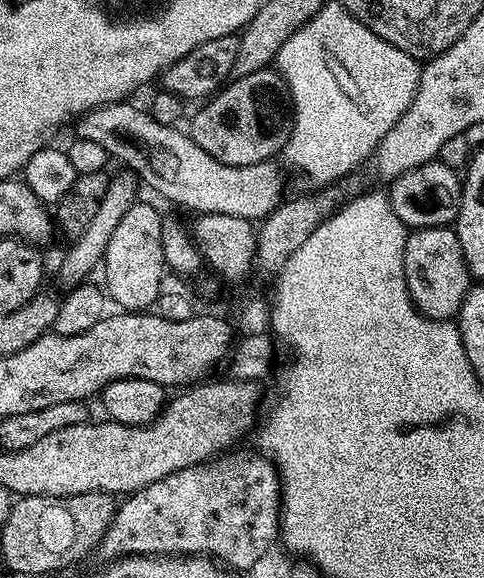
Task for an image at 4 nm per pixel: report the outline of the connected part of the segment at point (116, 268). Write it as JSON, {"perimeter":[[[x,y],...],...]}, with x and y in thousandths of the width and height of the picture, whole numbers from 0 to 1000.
{"perimeter":[[[281,349],[267,356],[256,377],[233,400],[217,433],[209,472],[221,483],[217,503],[254,536],[304,536],[326,521],[337,491],[341,458],[333,439],[333,391],[339,375],[312,353]]]}

